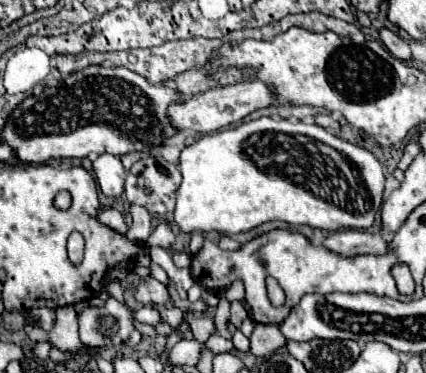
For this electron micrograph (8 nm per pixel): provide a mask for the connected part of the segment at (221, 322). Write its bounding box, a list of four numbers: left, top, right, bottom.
[214,295,232,339]

